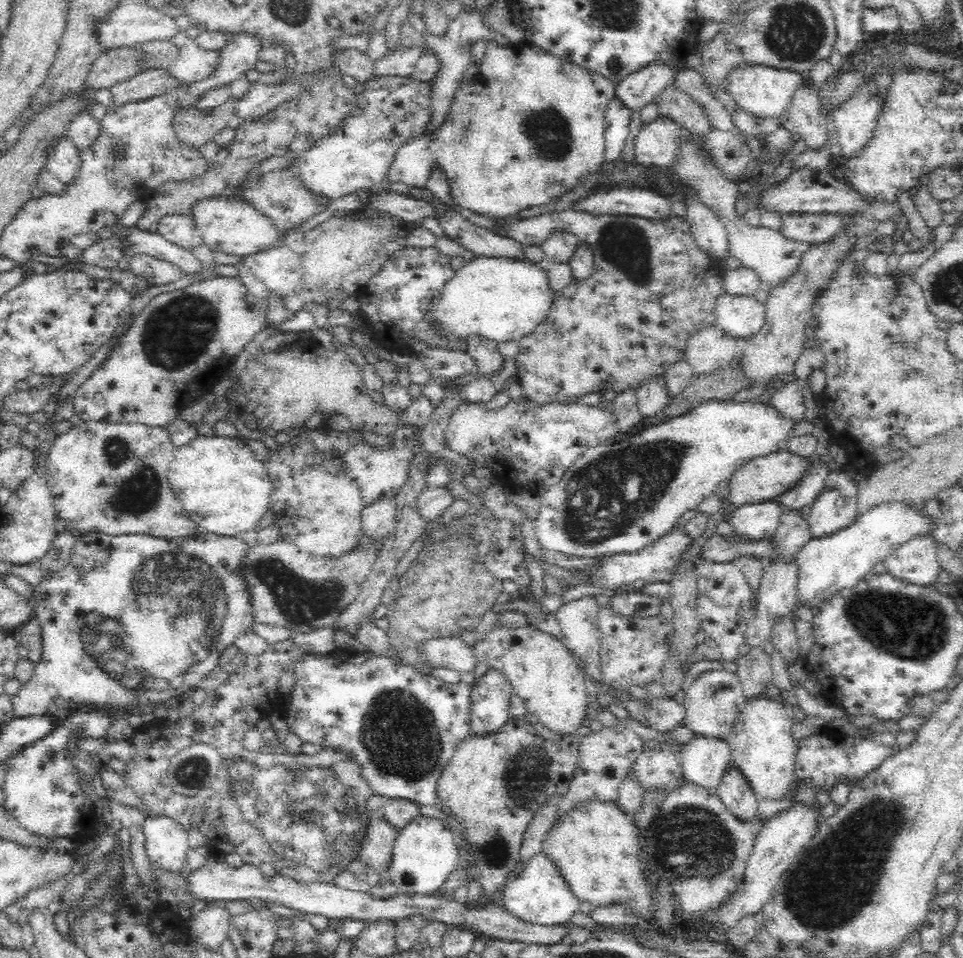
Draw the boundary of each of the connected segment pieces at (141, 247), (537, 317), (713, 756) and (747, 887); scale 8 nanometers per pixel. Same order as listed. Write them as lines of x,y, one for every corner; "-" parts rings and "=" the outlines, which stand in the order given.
115,226
114,233
122,233
126,241
126,254
117,266
120,271
129,269
129,256
146,253
157,259
171,262
172,265
188,274
198,274
202,270
202,262
189,249
170,242
156,230
154,233
138,230
135,226
=
475,257
463,268
455,270
452,278
443,282
437,295
429,302
429,309
425,312
423,320
431,328
435,328
435,334
443,340
468,345
470,338
479,336
498,345
508,341
518,342
521,338
528,336
533,328
537,327
543,318
546,318
553,302
548,277
538,264
533,264
528,260
=
695,737
682,748
682,771
686,782
716,791
733,766
732,751
724,739
=
815,800
813,803
792,804
790,808
774,814
770,819
764,820
755,836
752,850
745,864
744,880
733,896
716,912
710,912
706,916
706,930
708,926
714,926
724,932
728,932
736,921
743,916
753,915
762,910
768,902
770,894
778,881
782,880
783,874
795,858
804,850
804,846
814,838
819,830
819,823
823,822
820,817
822,804

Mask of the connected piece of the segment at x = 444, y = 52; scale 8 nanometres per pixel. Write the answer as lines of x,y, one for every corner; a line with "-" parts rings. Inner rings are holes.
472,8
472,10
464,9
456,20
450,22
446,34
427,38
426,45
438,58
440,66
438,66
436,76
428,82
430,122
428,122
428,126
426,126
424,135
434,136
434,134
438,134
438,132
442,131
448,119
448,114
451,112
456,90
460,88
460,84
464,79
466,66
472,61
470,48
472,48
472,45
478,42
478,40
483,40
483,38
490,36
491,30
486,28
482,21
483,18
478,8

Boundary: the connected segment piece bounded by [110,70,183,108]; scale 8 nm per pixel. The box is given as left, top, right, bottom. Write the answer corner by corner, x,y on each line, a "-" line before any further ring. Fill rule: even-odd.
161,70
138,72
132,78
110,87
110,92
112,92
111,106
122,108
130,102
140,102
180,86
183,85
166,76

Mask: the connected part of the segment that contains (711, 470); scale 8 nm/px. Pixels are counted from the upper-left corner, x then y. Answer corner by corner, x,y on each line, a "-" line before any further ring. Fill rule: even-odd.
727,399
706,401
682,416
647,427
641,434
619,443
588,448
558,485
543,492
539,516
534,518
539,546
580,558
638,552
671,534
686,510
698,507
706,496
715,493
721,482
730,480
750,460
782,450
792,430
794,422
778,416
768,403

